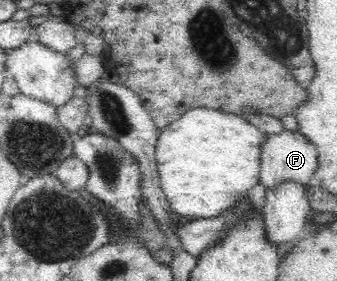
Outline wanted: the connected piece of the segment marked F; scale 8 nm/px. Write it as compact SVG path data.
M285 129L276 135L269 134L261 148L260 183L265 190L273 190L285 181L293 181L299 183L301 187L307 188L312 176L316 174L317 164L317 150L309 139L301 134L300 130L293 132Z

